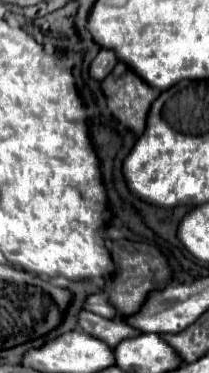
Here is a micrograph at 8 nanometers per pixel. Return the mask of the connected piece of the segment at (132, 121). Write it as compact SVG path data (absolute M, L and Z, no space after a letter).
M117 63L117 67L105 77L101 89L107 97L113 119L135 135L141 135L147 111L159 91L145 85L131 69L125 69L123 63Z

